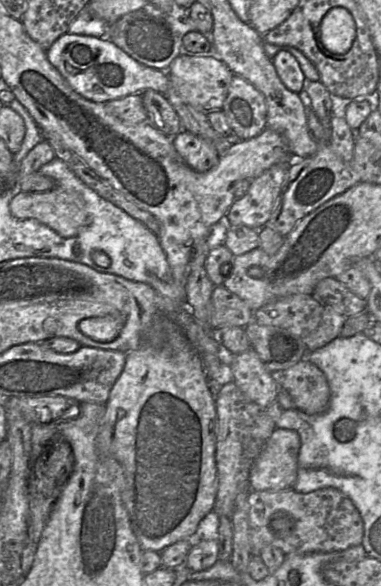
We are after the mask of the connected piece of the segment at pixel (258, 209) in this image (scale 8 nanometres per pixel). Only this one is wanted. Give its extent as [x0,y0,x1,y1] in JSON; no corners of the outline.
[226,163,289,230]

